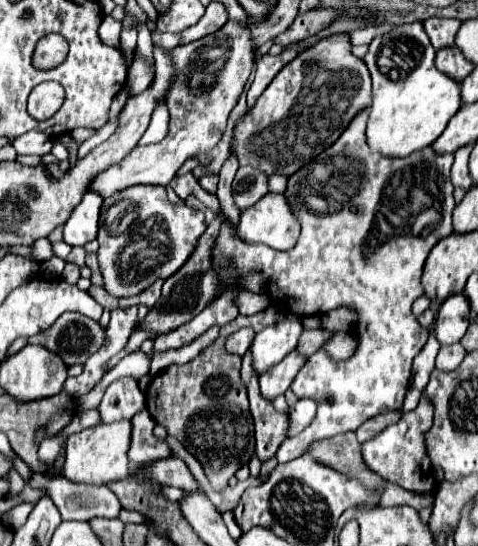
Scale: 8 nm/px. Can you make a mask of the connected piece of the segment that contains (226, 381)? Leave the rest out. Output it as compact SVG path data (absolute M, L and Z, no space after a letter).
M267 306L255 316L237 316L233 322L221 328L217 340L197 358L193 358L193 362L167 366L147 386L145 402L149 414L169 432L169 436L175 436L199 460L213 490L217 492L227 488L229 478L235 476L241 466L249 464L251 456L255 454L253 420L247 392L239 378L241 356L225 350L225 338L245 326L263 330L265 326L277 324L281 318L285 318L285 314L281 314L275 306Z

